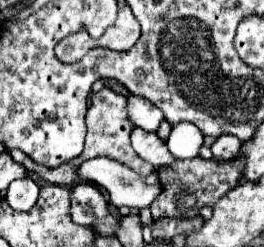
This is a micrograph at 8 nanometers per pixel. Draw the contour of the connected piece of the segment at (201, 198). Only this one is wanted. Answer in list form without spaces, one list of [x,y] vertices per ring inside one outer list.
[[[242,157],[234,159],[234,163],[218,163],[216,159],[184,159],[176,161],[174,167],[164,167],[158,169],[158,175],[162,179],[162,193],[158,199],[150,205],[152,209],[152,219],[158,221],[162,217],[176,217],[176,219],[186,219],[186,217],[196,217],[202,207],[214,207],[216,201],[220,201],[232,187],[236,187],[242,179]]]

